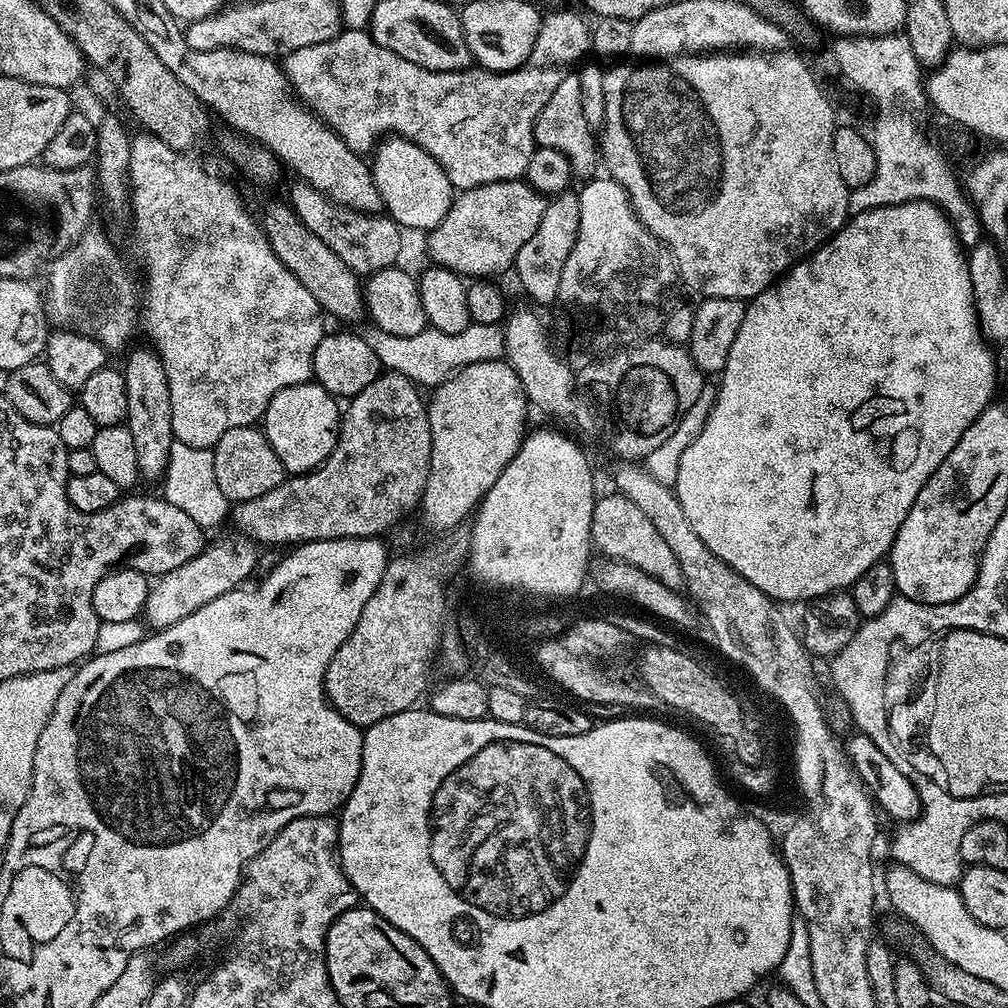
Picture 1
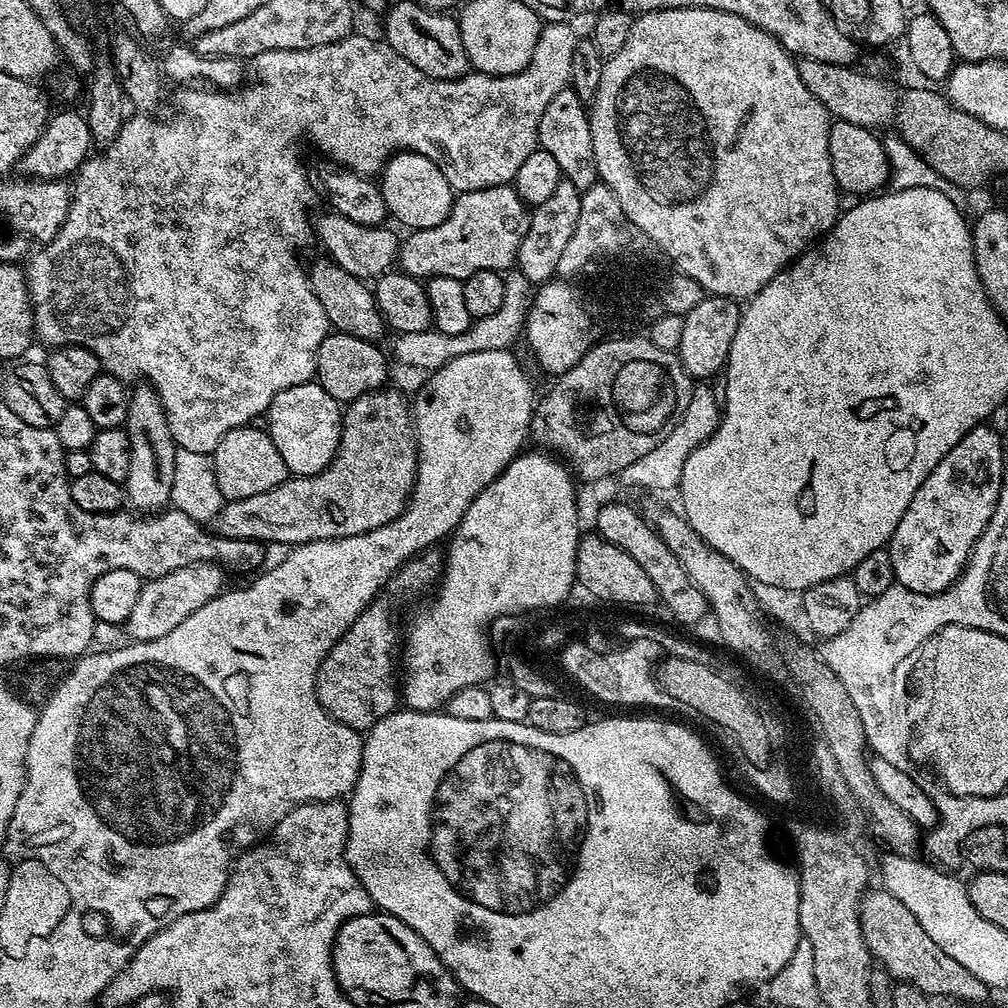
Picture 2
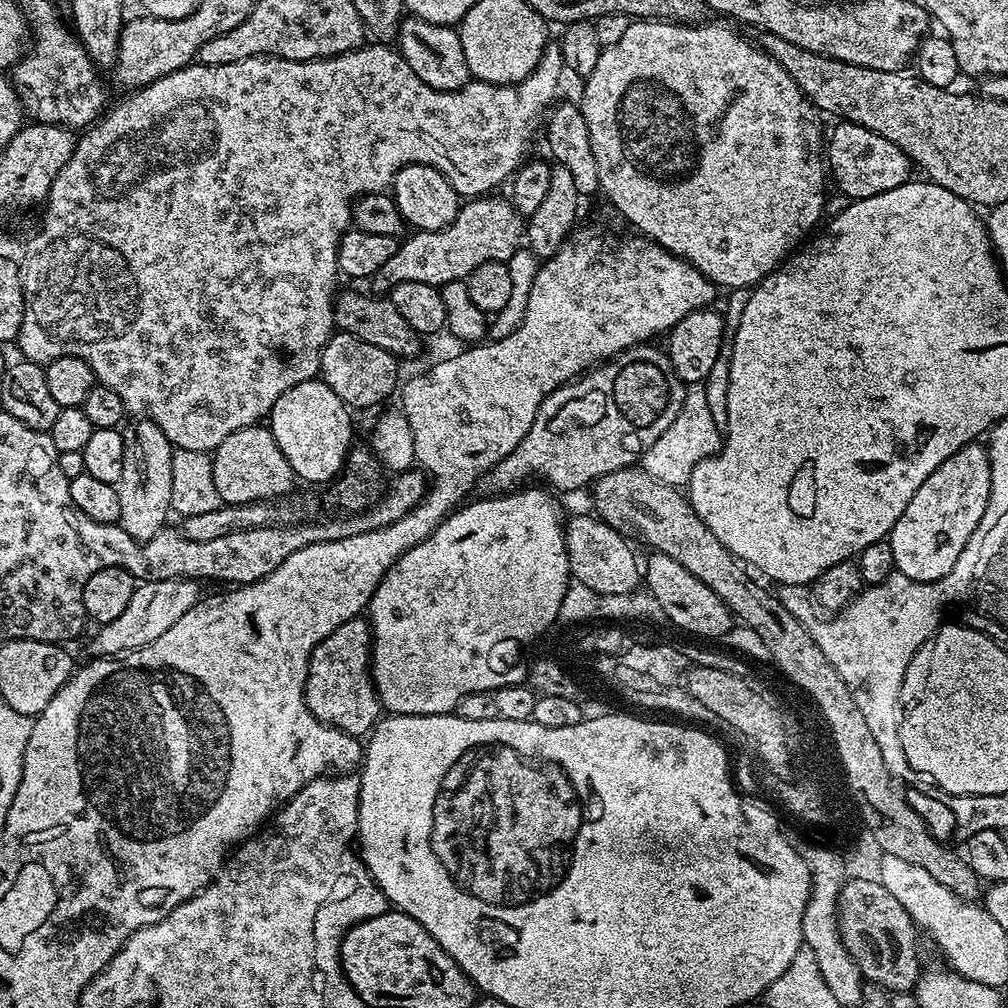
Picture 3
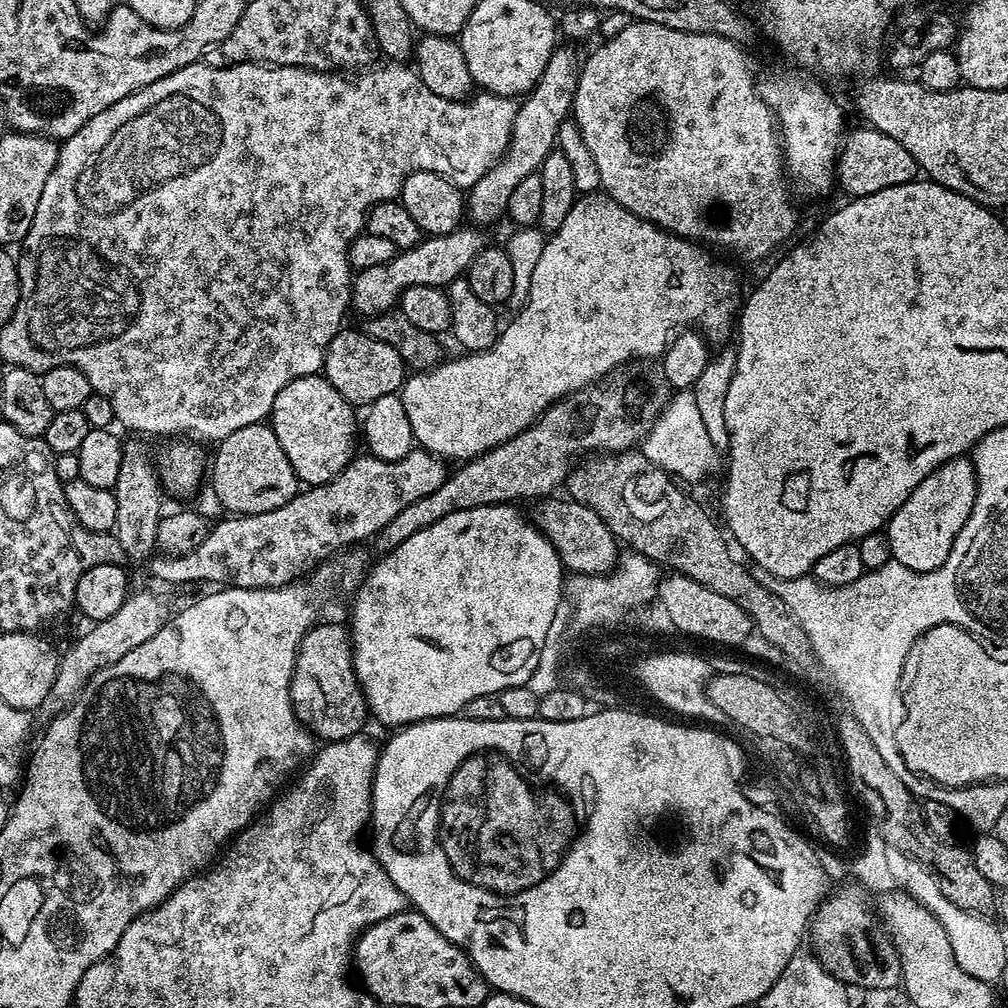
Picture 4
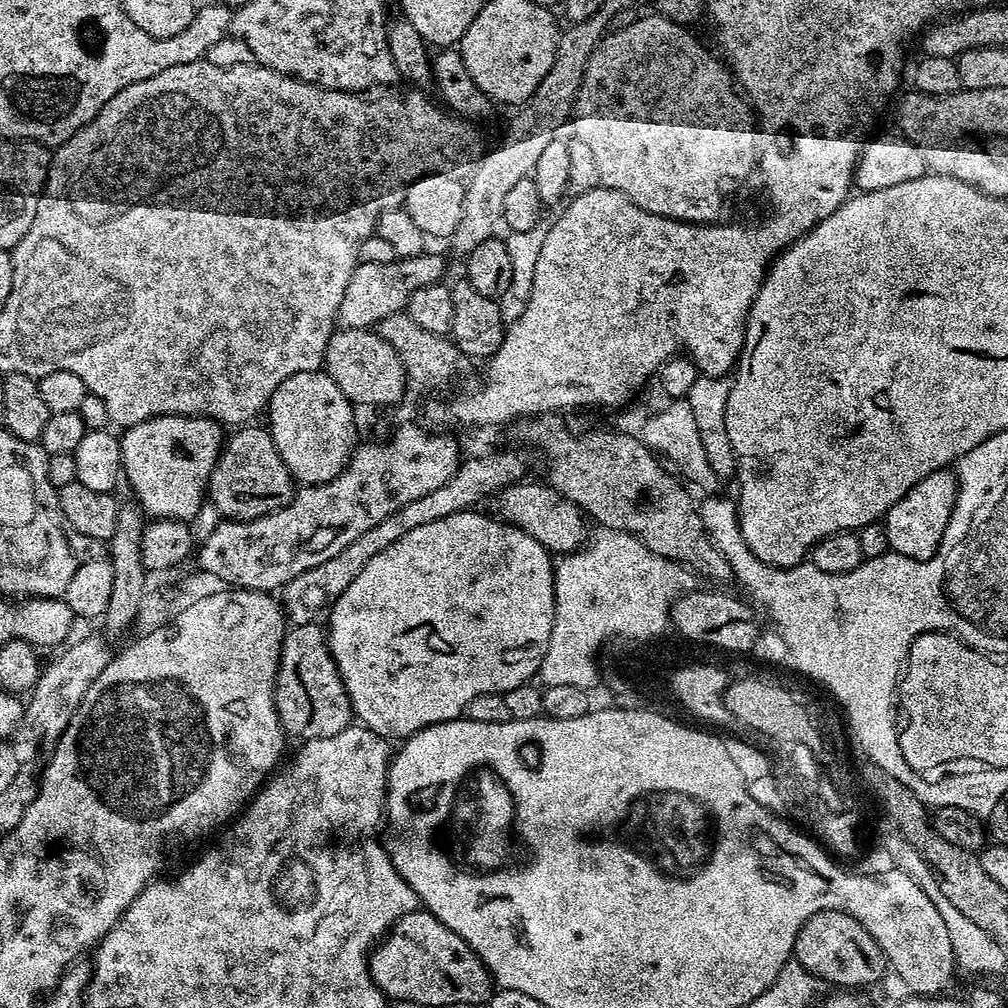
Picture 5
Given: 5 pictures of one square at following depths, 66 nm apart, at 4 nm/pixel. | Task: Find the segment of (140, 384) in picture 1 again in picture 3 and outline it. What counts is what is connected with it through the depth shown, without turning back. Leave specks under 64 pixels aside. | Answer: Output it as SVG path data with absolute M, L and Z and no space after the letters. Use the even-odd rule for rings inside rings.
M136 418L123 429L122 478L117 482L118 503L122 509L118 523L141 542L154 538L169 523L172 512L172 453L174 445L152 420Z

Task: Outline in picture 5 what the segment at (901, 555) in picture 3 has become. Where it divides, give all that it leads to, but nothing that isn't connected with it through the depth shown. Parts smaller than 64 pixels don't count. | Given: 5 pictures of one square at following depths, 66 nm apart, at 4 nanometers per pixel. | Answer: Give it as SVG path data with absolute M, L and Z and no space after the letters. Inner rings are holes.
M948 468L932 472L918 482L893 506L882 523L888 535L891 551L915 560L929 560L944 537L950 514L956 505L956 474Z

